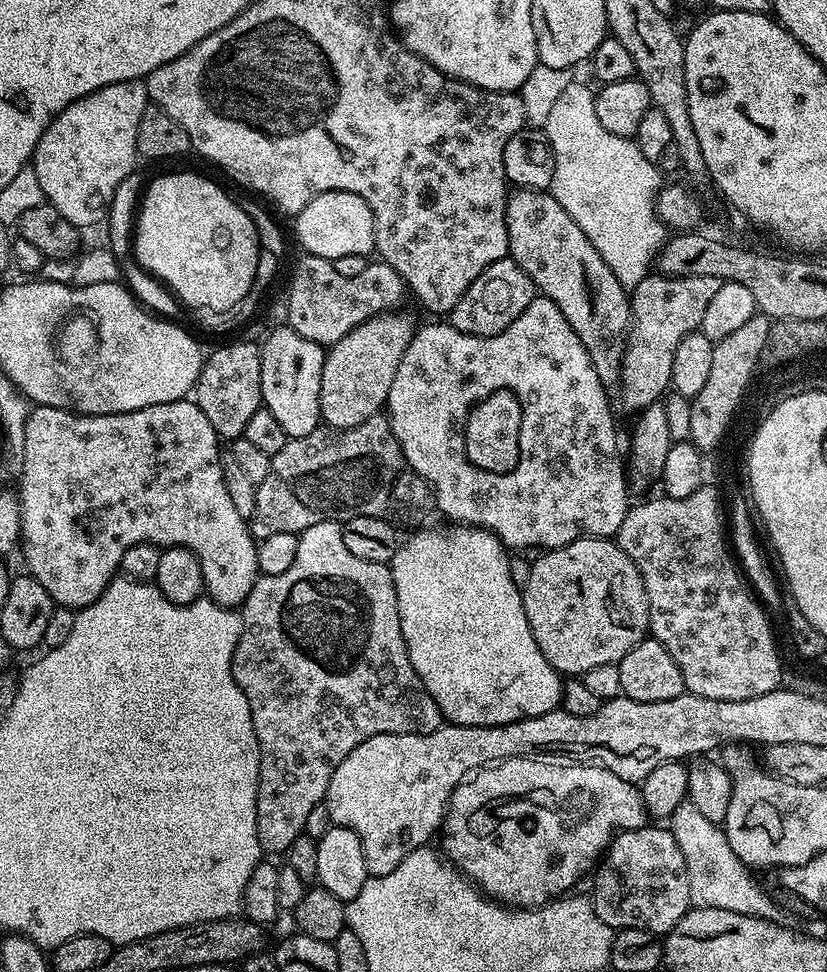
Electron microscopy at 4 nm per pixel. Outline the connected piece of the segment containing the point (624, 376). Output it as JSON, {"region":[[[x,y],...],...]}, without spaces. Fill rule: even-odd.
{"region":[[[650,274],[646,278],[642,278],[642,282],[638,282],[638,286],[631,289],[630,299],[632,301],[632,323],[628,326],[626,333],[626,343],[624,345],[624,357],[620,363],[620,379],[618,381],[618,389],[620,388],[620,400],[628,408],[639,410],[641,408],[648,408],[652,404],[657,403],[669,391],[671,385],[671,367],[673,365],[674,352],[678,347],[682,338],[697,331],[700,328],[703,315],[706,312],[706,306],[712,301],[714,294],[717,293],[718,288],[722,282],[718,278],[702,278],[701,276],[665,276],[663,274]]]}

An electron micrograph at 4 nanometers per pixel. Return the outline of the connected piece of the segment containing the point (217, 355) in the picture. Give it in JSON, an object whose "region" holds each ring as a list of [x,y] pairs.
{"region":[[[240,340],[237,344],[224,344],[207,353],[194,389],[194,399],[202,414],[210,418],[210,426],[214,426],[221,441],[241,439],[246,430],[246,422],[250,422],[254,410],[262,406],[260,350],[259,343]]]}

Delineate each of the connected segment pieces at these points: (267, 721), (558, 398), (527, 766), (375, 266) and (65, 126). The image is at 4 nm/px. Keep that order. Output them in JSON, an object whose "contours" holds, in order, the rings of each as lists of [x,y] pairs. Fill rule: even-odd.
{"contours":[[[[338,520],[318,522],[299,533],[299,538],[298,556],[287,570],[277,576],[257,575],[254,586],[242,605],[244,629],[232,655],[234,682],[238,682],[242,694],[246,694],[246,702],[250,702],[250,714],[260,747],[260,781],[256,813],[258,814],[258,840],[265,853],[287,853],[289,846],[299,836],[304,835],[306,818],[310,810],[314,810],[314,806],[325,803],[334,770],[342,766],[342,758],[346,758],[346,754],[350,754],[354,746],[362,746],[366,738],[378,734],[430,734],[442,727],[442,717],[434,698],[430,698],[426,686],[422,686],[422,678],[418,678],[414,666],[410,666],[410,654],[406,650],[406,642],[402,638],[400,629],[398,598],[394,594],[391,567],[388,564],[370,562],[366,558],[358,558],[355,554],[350,554],[350,550],[346,550],[341,521]]],[[[537,295],[530,306],[526,306],[526,310],[522,310],[522,314],[518,314],[510,326],[506,326],[506,330],[493,336],[466,334],[448,322],[432,323],[436,324],[417,327],[410,346],[406,346],[406,354],[402,354],[402,362],[398,362],[398,371],[394,373],[394,382],[390,382],[386,415],[404,455],[405,465],[432,489],[438,512],[440,508],[441,514],[449,516],[452,519],[449,521],[457,525],[485,528],[487,532],[493,532],[509,550],[561,548],[579,540],[581,536],[615,537],[630,507],[630,484],[626,479],[626,468],[621,453],[620,456],[616,453],[616,424],[612,421],[612,408],[604,393],[607,392],[606,386],[598,378],[598,370],[594,370],[590,354],[586,354],[586,346],[578,342],[578,334],[570,330],[570,322],[562,318],[562,310],[558,310],[558,306],[554,306],[554,302],[546,297]]],[[[530,756],[504,758],[491,766],[479,769],[471,778],[465,779],[464,783],[458,785],[452,797],[448,799],[448,812],[444,815],[442,835],[439,837],[439,840],[441,839],[439,847],[442,849],[443,855],[451,860],[485,896],[499,903],[518,908],[539,908],[541,904],[547,904],[553,898],[560,898],[571,893],[575,889],[572,887],[584,875],[587,877],[599,865],[604,853],[608,851],[609,844],[612,843],[617,834],[645,827],[650,820],[640,797],[639,787],[633,781],[618,778],[618,774],[600,767],[599,764],[589,764],[587,762],[547,764],[544,760],[547,759]]],[[[307,254],[301,257],[292,272],[292,281],[286,286],[289,296],[287,327],[302,334],[302,338],[310,338],[310,342],[318,342],[322,346],[334,345],[372,316],[378,316],[385,310],[399,309],[403,305],[400,303],[406,297],[406,285],[388,264],[370,262],[362,274],[345,278],[334,270],[332,261],[326,258]]],[[[144,80],[118,82],[110,86],[102,86],[90,94],[75,100],[66,110],[59,112],[50,122],[50,126],[42,134],[36,151],[33,152],[30,167],[38,174],[38,183],[42,185],[45,201],[66,218],[74,227],[87,230],[91,224],[105,219],[109,208],[113,207],[116,191],[120,183],[132,172],[138,161],[136,139],[138,126],[144,113],[149,111],[148,86]]]]}

